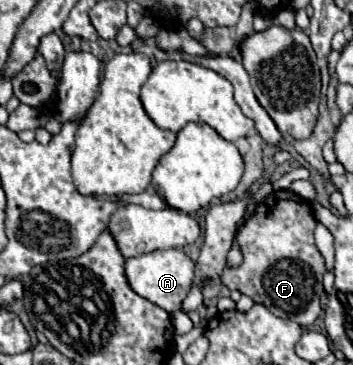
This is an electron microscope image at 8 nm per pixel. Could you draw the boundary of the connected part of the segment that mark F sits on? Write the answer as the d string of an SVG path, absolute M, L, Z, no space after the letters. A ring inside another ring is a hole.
M274 191L238 231L244 261L236 269L226 267L222 283L268 307L280 319L292 319L300 327L312 325L322 311L322 275L326 271L324 257L314 243L314 229L316 219L308 201L290 191Z

